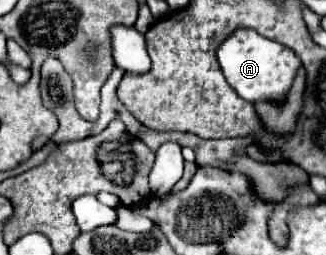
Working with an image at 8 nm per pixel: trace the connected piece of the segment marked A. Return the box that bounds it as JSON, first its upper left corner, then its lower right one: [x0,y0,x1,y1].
[218,28,302,104]

